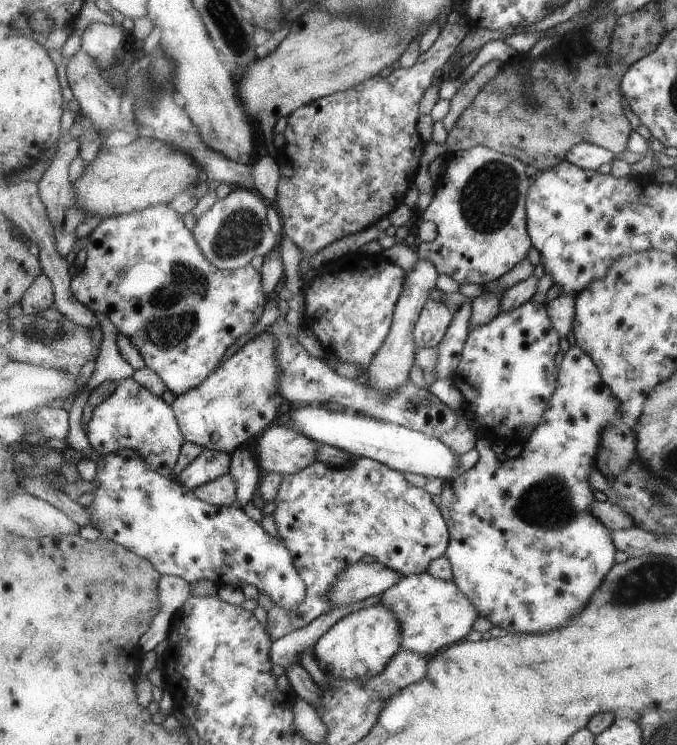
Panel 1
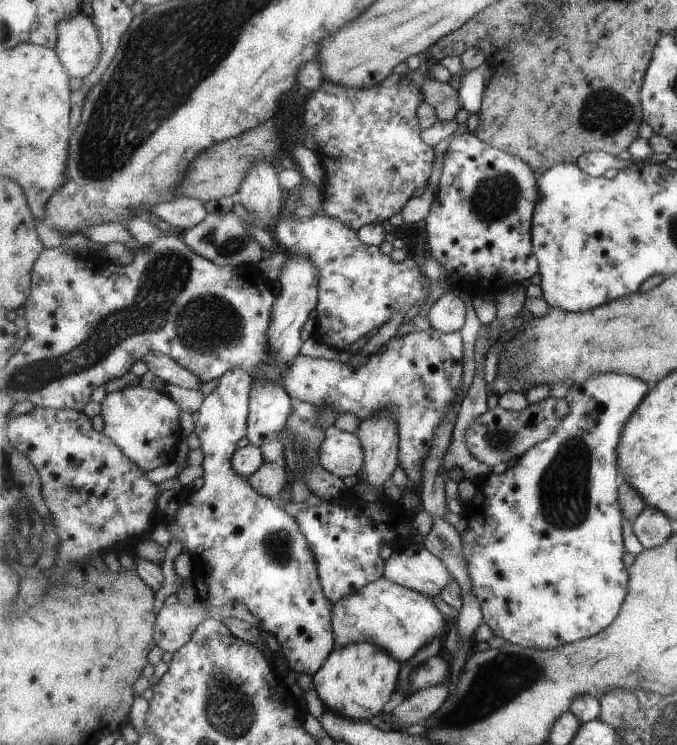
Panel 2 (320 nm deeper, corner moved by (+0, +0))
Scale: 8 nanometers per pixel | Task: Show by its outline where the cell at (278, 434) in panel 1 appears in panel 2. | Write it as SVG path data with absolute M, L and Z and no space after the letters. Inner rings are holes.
M329 430L320 448L320 464L341 478L363 470L366 454L359 432Z

